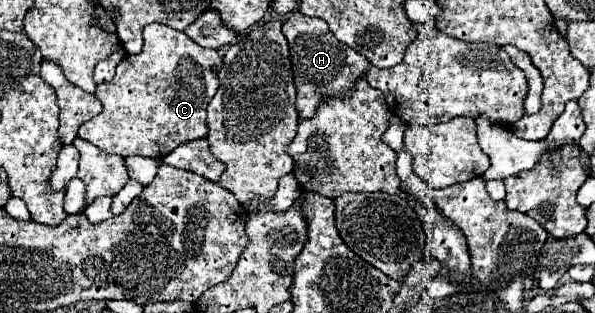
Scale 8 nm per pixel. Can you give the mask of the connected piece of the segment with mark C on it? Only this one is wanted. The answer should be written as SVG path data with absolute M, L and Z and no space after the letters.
M150 23L144 27L144 47L138 55L128 55L116 69L112 81L98 85L96 97L104 105L104 111L86 121L78 129L78 137L90 141L106 153L116 153L120 157L142 155L150 159L162 159L178 145L194 139L204 139L208 133L206 125L206 105L216 95L218 89L218 69L222 67L222 57L216 49L202 49L194 45L190 37L182 31L174 31L162 23Z

